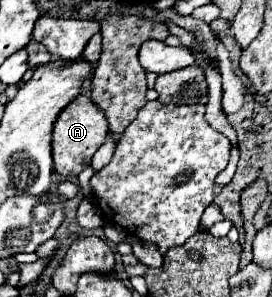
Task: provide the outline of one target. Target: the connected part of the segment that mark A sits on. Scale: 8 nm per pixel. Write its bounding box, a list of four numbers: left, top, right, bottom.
[52,93,108,177]

